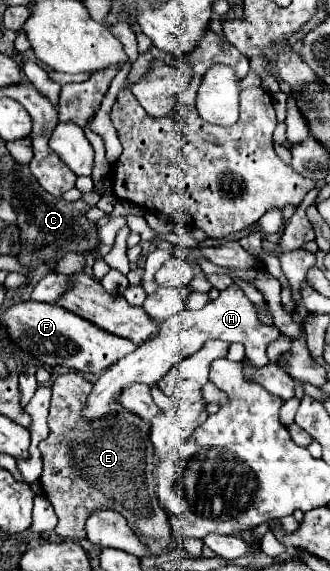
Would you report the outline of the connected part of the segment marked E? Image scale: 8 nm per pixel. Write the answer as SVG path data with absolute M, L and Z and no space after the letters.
M78 373L58 375L52 385L52 403L48 413L50 435L46 441L40 443L40 451L44 457L44 473L40 477L40 485L44 497L52 503L54 513L58 517L54 533L74 541L84 539L86 517L94 509L102 509L104 505L104 509L112 509L124 515L130 529L134 529L134 533L142 537L140 541L146 545L150 555L162 555L164 551L168 551L172 543L172 533L170 533L170 523L166 521L166 513L160 509L154 493L154 477L152 477L154 449L150 449L150 439L148 439L150 423L142 421L140 417L134 417L130 411L122 411L118 413L118 417L106 417L106 421L98 421L94 429L90 429L90 425L82 425L78 421L78 413L82 413L82 401L86 401L86 393L92 387L94 385L84 381Z

